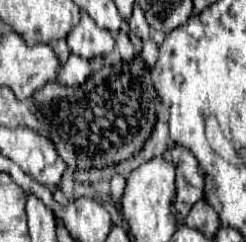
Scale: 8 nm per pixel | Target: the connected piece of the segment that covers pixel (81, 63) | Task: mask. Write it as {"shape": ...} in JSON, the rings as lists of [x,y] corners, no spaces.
{"shape":[[[70,54],[70,58],[64,62],[58,80],[62,80],[62,84],[66,86],[74,86],[74,84],[84,84],[88,80],[92,72],[92,66],[86,58],[80,58],[76,54]]]}

